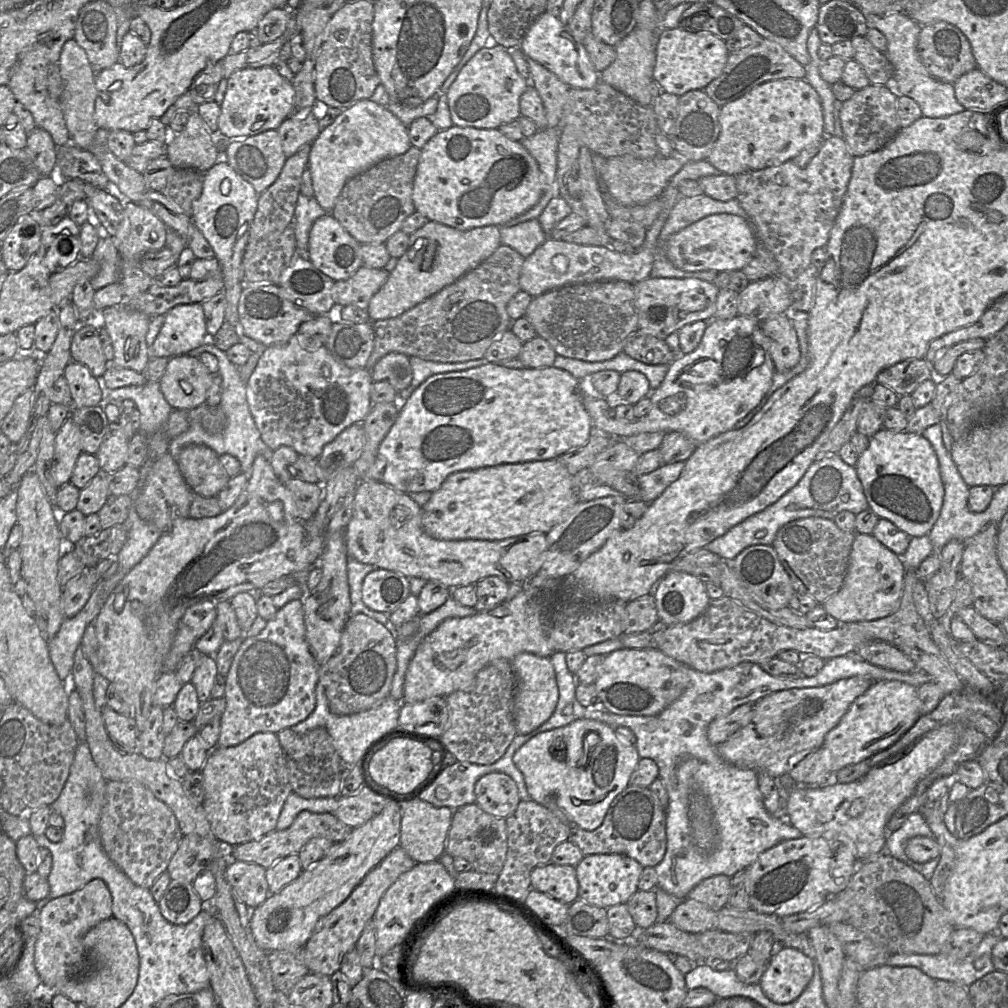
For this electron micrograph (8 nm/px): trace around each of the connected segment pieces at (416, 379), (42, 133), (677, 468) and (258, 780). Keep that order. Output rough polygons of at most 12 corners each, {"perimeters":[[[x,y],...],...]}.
{"perimeters":[[[409,358],[413,378],[398,393],[398,405],[429,377],[469,370],[487,363],[485,359],[459,363]],[[36,127],[26,149],[40,176],[50,176],[57,146],[49,132]],[[684,461],[639,476],[639,500],[650,504],[679,478]],[[277,734],[216,746],[203,808],[225,847],[276,829],[292,792]]]}

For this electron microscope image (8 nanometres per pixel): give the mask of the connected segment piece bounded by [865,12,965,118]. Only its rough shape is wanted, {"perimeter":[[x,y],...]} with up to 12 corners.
{"perimeter":[[905,12],[865,13],[887,39],[892,87],[922,116],[965,110],[917,50],[922,25]]}

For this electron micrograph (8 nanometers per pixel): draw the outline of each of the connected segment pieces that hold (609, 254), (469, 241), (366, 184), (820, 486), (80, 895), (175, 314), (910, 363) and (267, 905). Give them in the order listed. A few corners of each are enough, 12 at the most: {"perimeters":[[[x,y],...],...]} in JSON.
{"perimeters":[[[548,237],[525,258],[533,298],[572,284],[650,277],[655,249]],[[496,225],[410,235],[370,322],[397,317],[501,245]],[[421,149],[351,178],[331,215],[359,243],[386,243],[416,212]],[[838,453],[814,461],[779,500],[706,548],[733,561],[809,517],[857,515],[869,504]],[[92,879],[41,909],[34,964],[47,989],[86,976],[82,942],[112,917]],[[201,303],[165,314],[150,358],[184,355],[208,339]],[[925,358],[882,370],[876,382],[898,396],[910,395],[935,377]],[[383,810],[250,912],[266,952],[298,950],[399,846]]]}

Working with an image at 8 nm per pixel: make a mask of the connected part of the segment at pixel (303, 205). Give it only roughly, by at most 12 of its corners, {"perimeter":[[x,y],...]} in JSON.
{"perimeter":[[299,194],[292,226],[297,252],[307,257],[313,223],[327,212]]}

